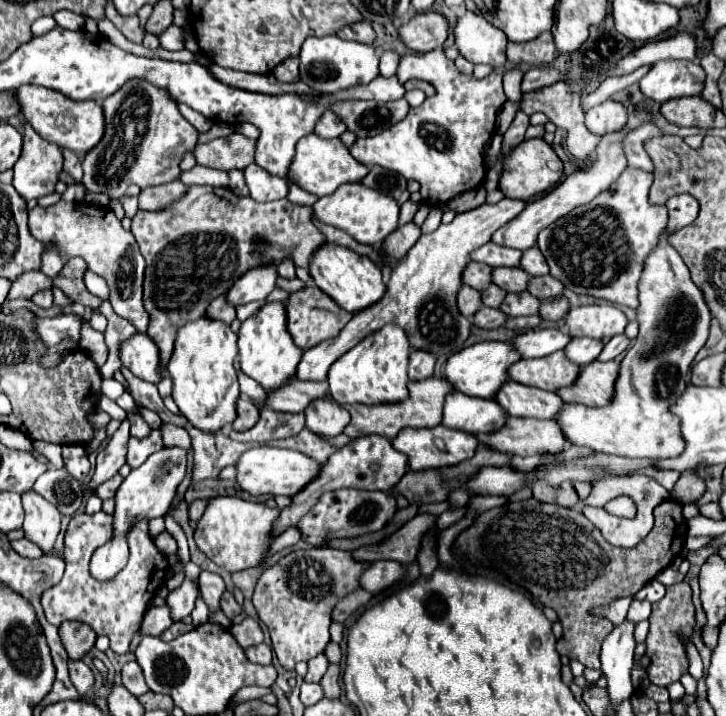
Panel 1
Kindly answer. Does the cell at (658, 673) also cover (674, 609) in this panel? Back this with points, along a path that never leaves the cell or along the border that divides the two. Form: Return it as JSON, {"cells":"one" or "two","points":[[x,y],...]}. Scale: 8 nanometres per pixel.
{"cells":"one","points":[[667,643]]}

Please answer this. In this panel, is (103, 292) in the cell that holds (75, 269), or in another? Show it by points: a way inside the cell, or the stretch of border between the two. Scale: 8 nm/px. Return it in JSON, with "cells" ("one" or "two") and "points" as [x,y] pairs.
{"cells":"two","points":[[88,270],[84,276],[85,285],[93,295],[96,295],[97,297],[99,297],[99,299],[102,300]]}

